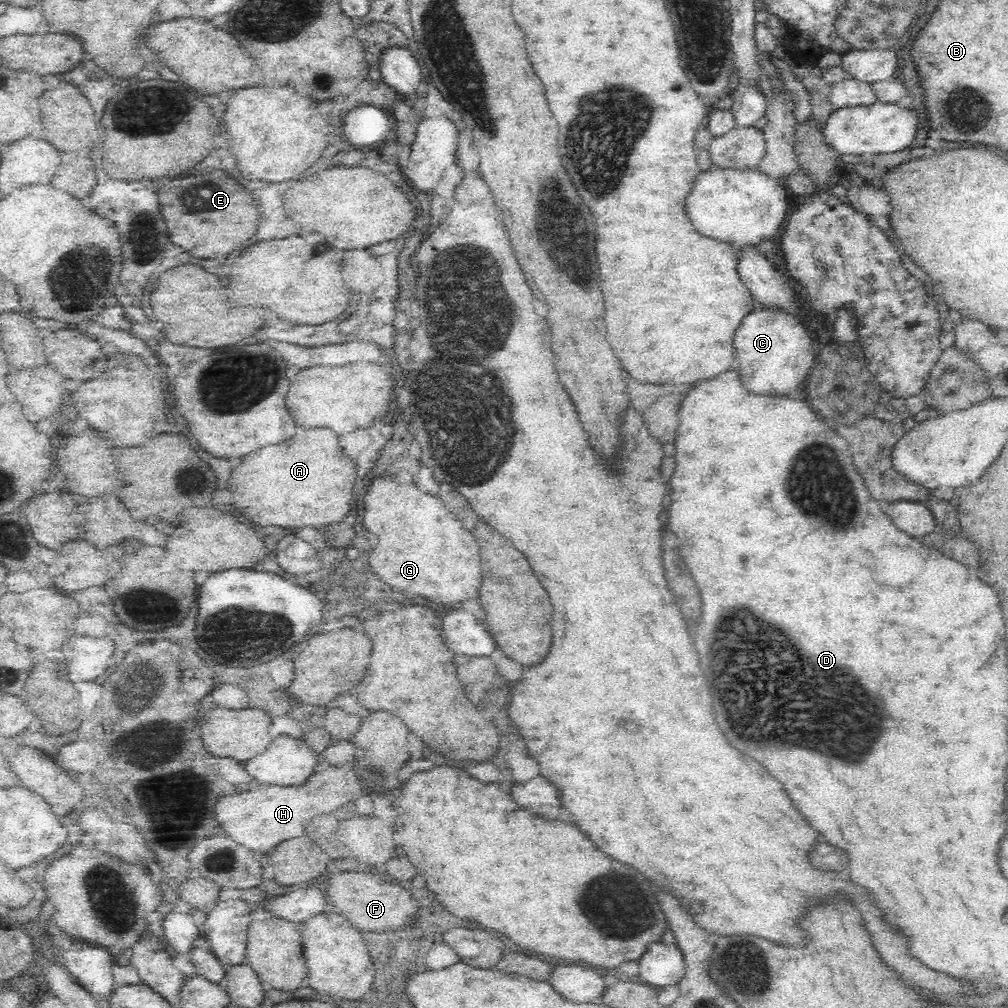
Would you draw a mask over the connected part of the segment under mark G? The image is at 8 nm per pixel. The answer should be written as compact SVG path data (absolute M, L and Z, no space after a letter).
M378 478L370 486L368 494L364 496L364 526L370 530L367 534L376 534L378 546L370 552L368 560L362 560L363 569L372 582L388 584L396 592L410 592L414 596L422 596L426 600L432 600L442 606L454 606L468 600L480 598L480 586L482 586L482 570L480 570L480 552L476 538L462 528L462 522L454 518L452 512L446 510L440 498L432 498L424 492L420 492L416 486L400 486L398 482Z

